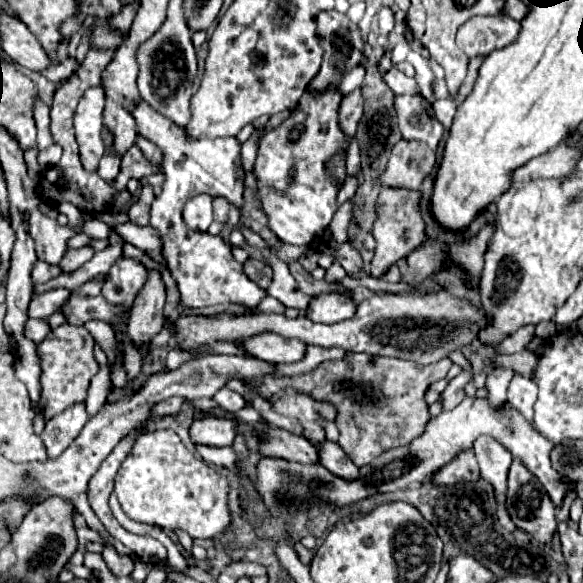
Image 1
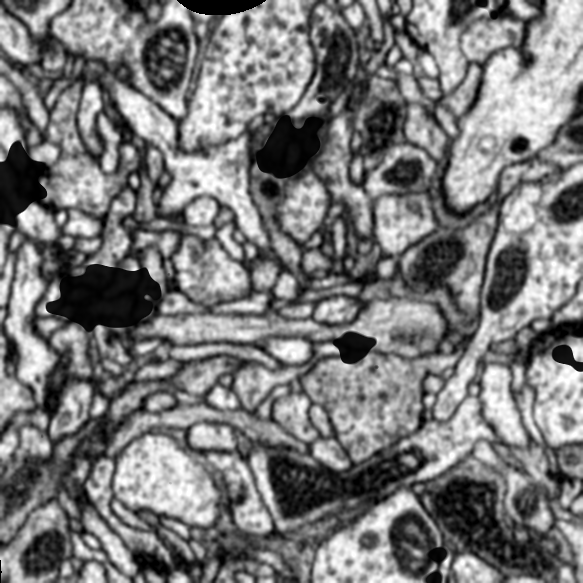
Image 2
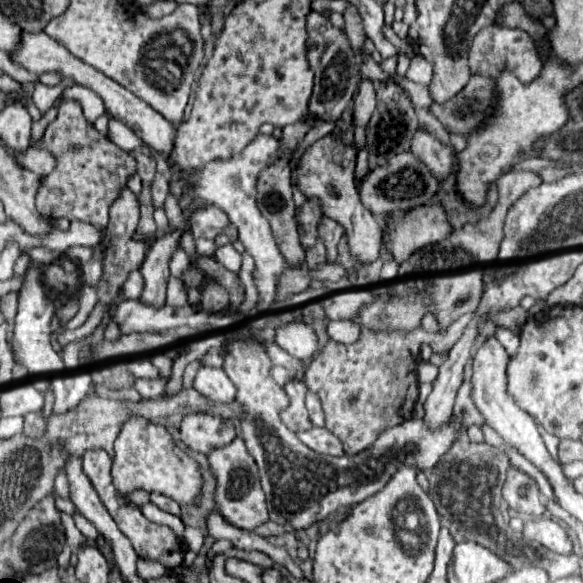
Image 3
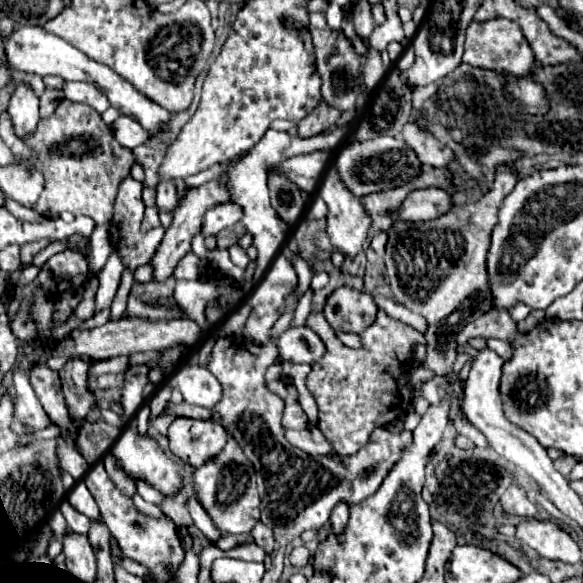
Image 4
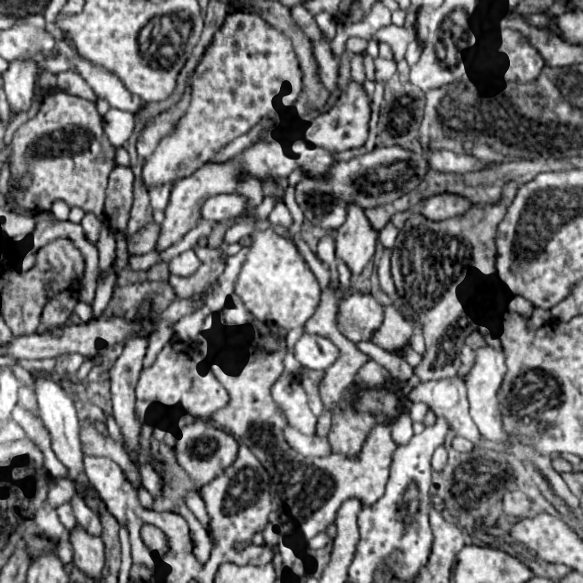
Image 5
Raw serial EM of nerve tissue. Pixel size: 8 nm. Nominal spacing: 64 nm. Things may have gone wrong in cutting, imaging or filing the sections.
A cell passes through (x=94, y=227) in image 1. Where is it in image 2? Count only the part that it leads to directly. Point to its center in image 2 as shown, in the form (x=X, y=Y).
(x=79, y=224)

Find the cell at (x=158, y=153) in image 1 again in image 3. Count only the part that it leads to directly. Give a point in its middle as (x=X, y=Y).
(x=160, y=186)

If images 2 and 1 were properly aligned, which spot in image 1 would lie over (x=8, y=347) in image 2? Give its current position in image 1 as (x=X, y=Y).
(x=8, y=347)

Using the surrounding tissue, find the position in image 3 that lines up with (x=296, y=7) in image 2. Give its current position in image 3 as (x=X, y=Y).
(x=298, y=16)

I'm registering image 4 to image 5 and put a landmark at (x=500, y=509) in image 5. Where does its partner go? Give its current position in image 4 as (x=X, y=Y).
(x=496, y=506)

